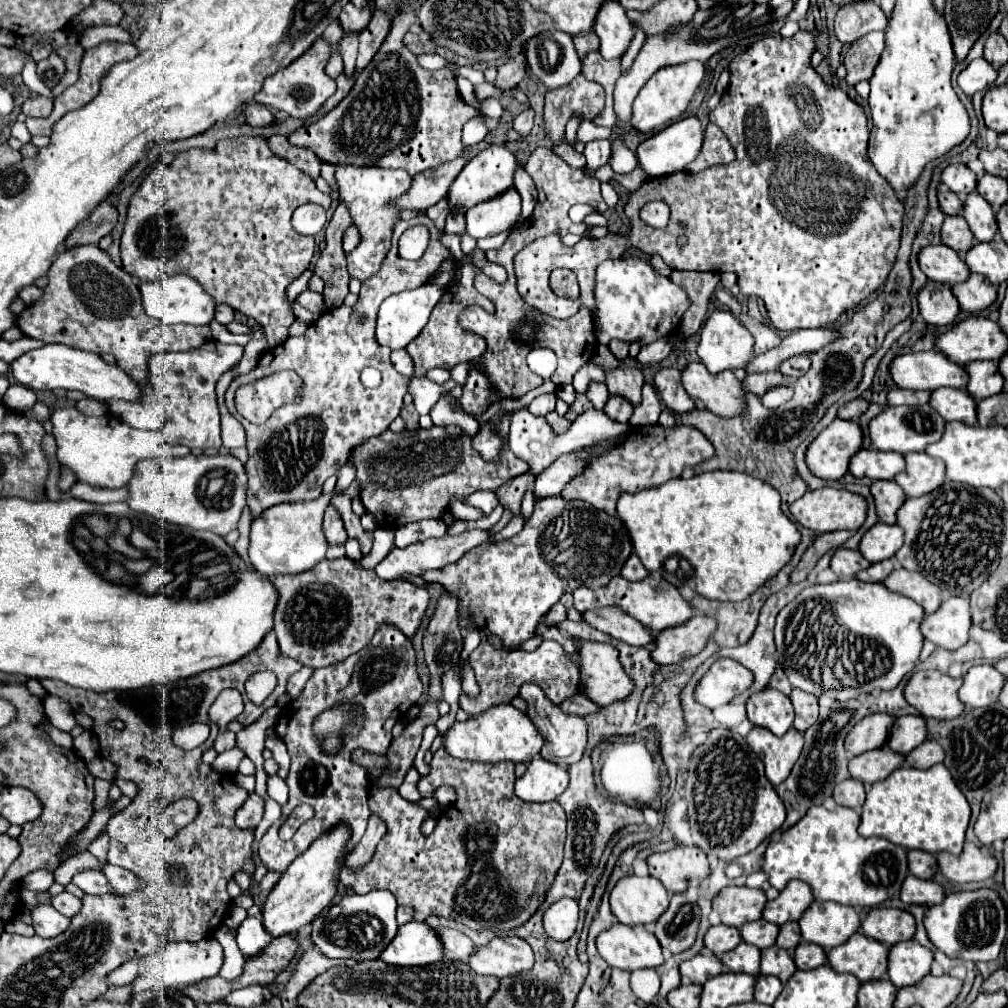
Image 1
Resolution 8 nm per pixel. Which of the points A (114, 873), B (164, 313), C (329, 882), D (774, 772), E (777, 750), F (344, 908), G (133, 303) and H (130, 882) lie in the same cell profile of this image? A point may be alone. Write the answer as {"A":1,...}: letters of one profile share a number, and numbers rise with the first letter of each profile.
{"A":1,"B":2,"C":3,"D":4,"E":4,"F":5,"G":6,"H":1}

